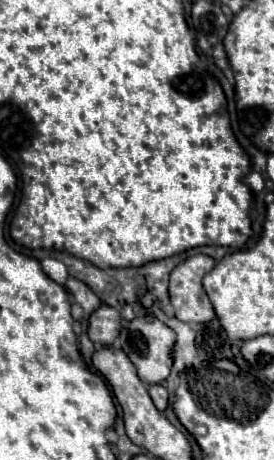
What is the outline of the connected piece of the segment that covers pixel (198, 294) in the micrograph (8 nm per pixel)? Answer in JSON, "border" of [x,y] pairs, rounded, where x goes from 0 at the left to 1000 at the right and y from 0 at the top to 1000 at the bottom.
{"border":[[[708,554],[635,580],[620,593],[613,641],[642,676],[642,689],[672,702],[759,702],[788,689],[752,633],[737,628],[737,602],[788,576],[759,554]]]}

